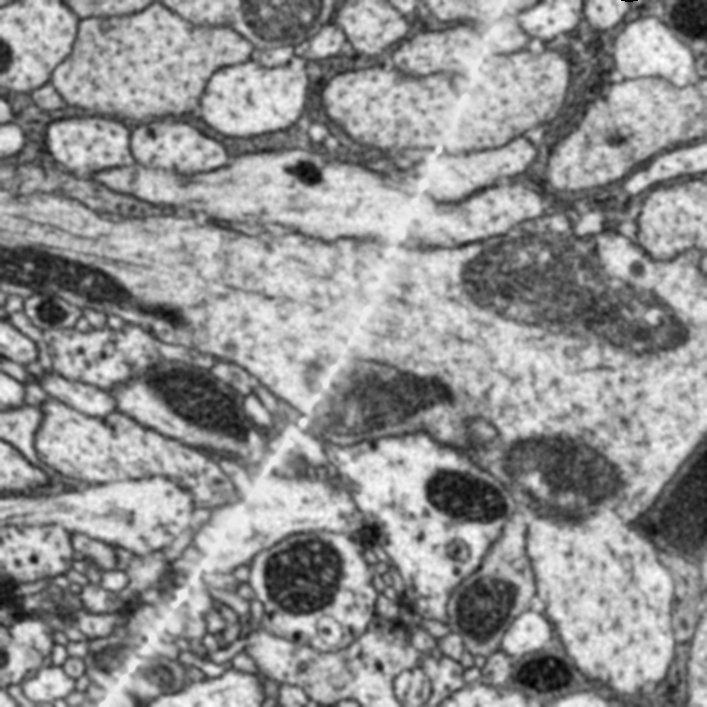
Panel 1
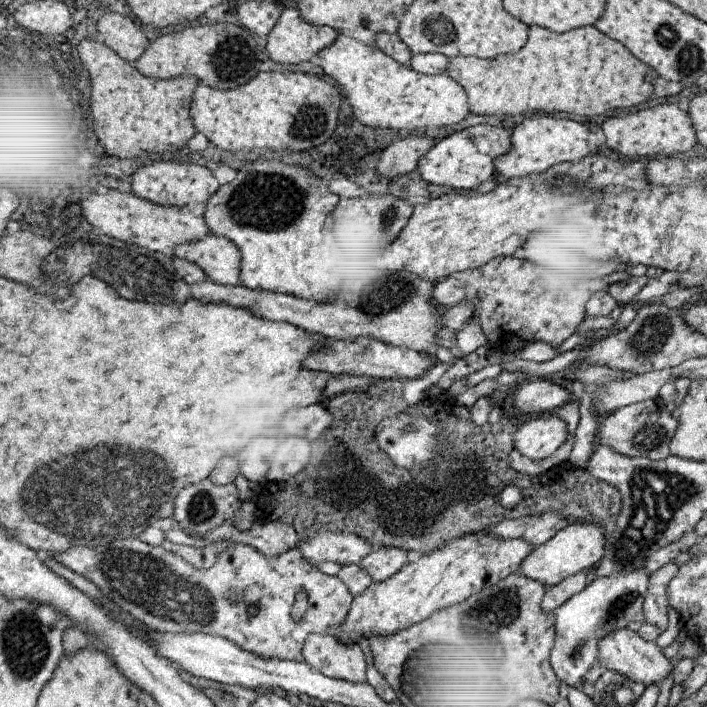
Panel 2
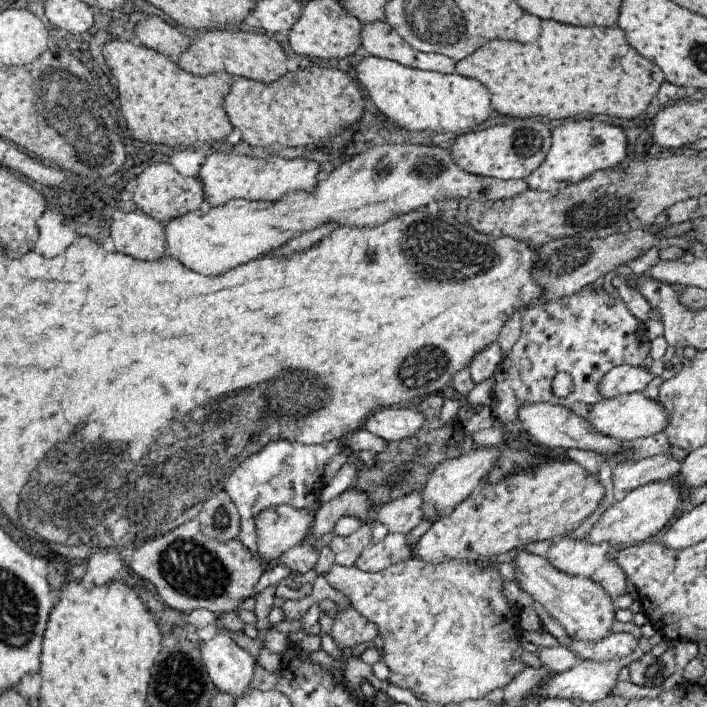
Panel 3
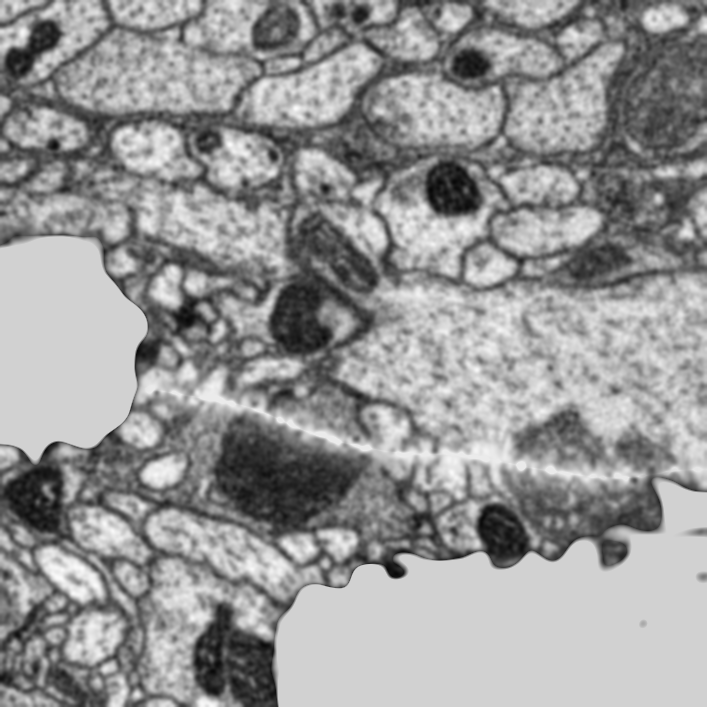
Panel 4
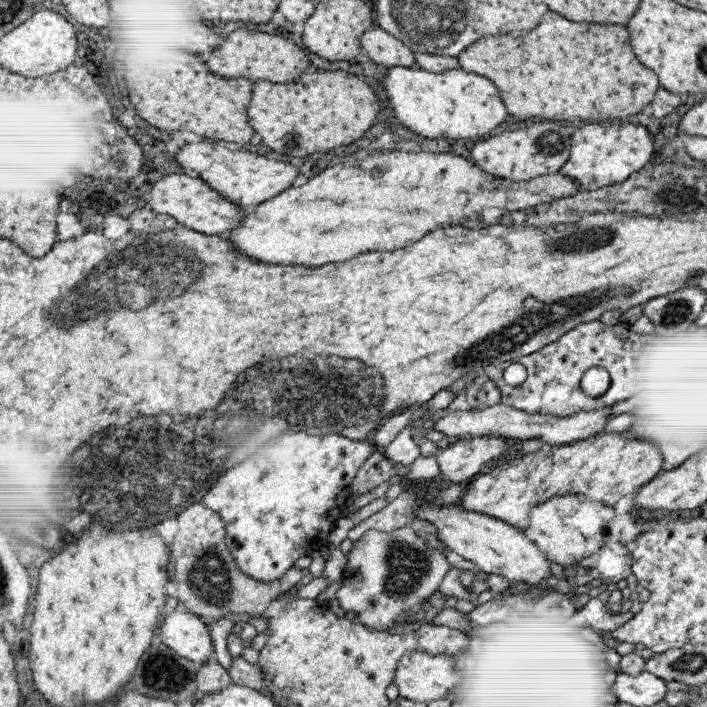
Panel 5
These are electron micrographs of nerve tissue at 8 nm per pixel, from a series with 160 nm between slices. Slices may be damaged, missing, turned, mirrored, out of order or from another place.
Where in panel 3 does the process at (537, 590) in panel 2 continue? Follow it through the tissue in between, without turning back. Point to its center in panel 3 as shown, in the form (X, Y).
(448, 635)

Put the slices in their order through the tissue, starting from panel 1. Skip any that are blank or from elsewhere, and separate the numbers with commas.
1, 5, 3, 4, 2

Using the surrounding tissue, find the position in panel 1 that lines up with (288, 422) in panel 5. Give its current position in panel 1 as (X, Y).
(414, 429)

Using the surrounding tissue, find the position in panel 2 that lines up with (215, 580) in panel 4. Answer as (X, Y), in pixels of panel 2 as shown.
(484, 581)

